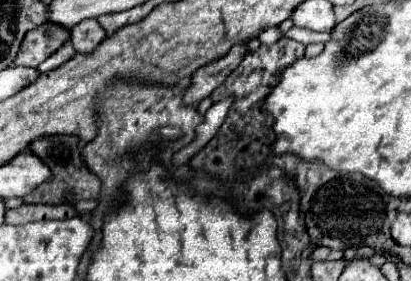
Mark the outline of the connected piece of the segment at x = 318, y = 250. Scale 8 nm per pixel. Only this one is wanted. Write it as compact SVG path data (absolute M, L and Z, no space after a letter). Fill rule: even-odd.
M315 247L311 257L311 261L327 261L327 259L343 259L343 251L330 249L328 247Z

